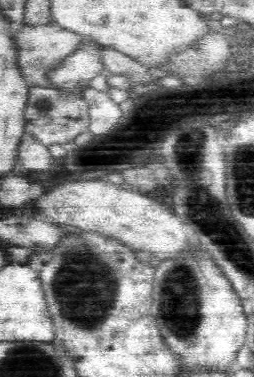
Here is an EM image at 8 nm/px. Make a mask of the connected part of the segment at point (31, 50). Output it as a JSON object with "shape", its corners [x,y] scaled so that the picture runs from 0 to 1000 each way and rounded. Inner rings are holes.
{"shape":[[[217,56],[189,58],[150,69],[94,69],[63,93],[67,117],[75,117],[83,191],[106,220],[146,220],[146,225],[177,228],[181,210],[173,188],[197,180],[232,154],[256,151],[299,127],[299,119],[335,101],[319,85],[248,74]]]}

